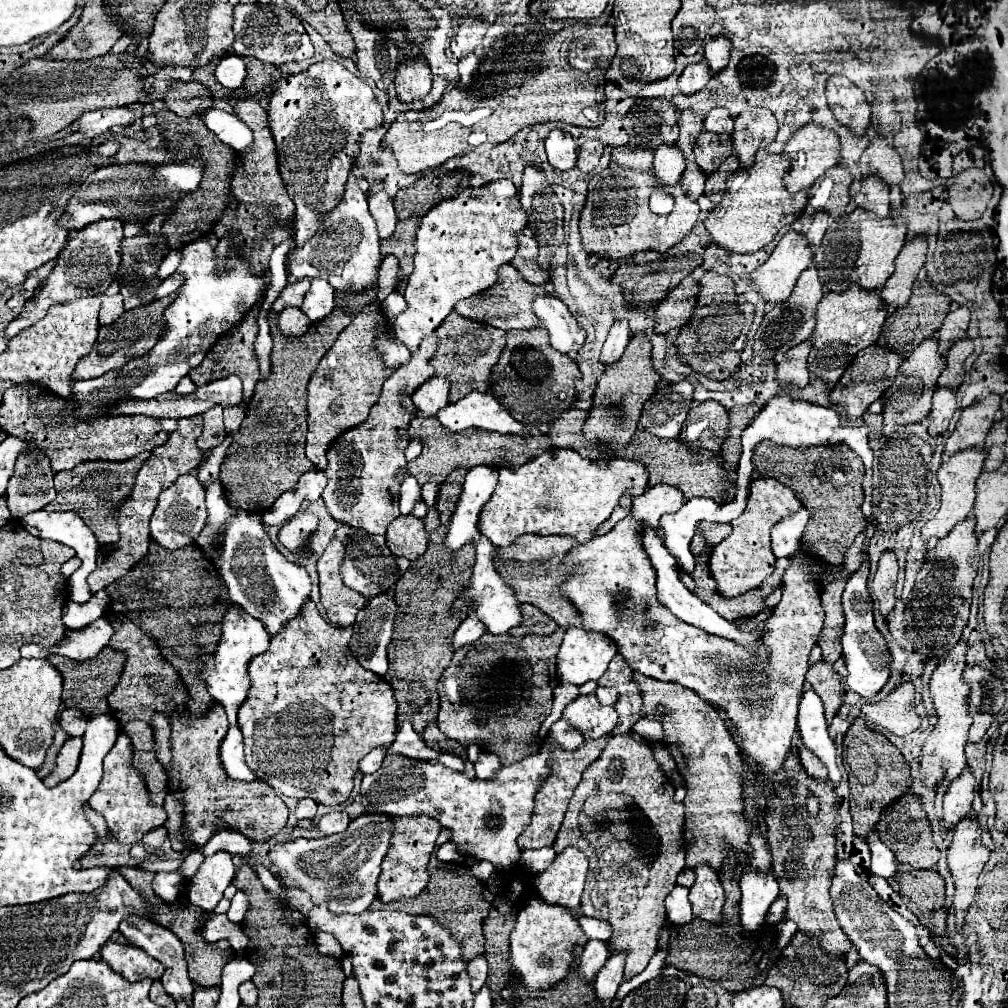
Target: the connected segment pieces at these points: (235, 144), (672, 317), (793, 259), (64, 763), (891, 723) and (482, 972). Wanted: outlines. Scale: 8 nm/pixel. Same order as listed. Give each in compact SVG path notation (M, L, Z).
M210 108L208 112L202 114L204 124L218 136L220 142L224 142L226 146L234 148L236 154L246 154L252 146L254 146L254 136L248 128L248 124L244 120L240 120L238 116L230 116L222 110Z
M686 276L674 290L668 292L668 296L656 308L658 324L654 330L658 334L664 334L672 328L686 326L692 320L698 292L700 292L700 282L694 280L692 276Z
M788 230L770 254L768 262L752 274L760 296L768 302L786 300L798 282L800 272L810 266L812 258L814 250L808 240L800 232Z
M68 738L58 754L56 770L48 778L44 778L44 784L56 786L58 782L62 782L70 774L74 774L78 768L78 762L80 762L80 752L82 752L82 738Z
M900 684L894 692L888 694L886 700L862 706L862 714L878 728L896 736L912 734L920 728L920 716L914 710L914 684Z
M478 956L474 960L468 962L468 974L470 974L470 980L472 980L472 992L476 994L484 982L486 982L486 976L488 976L488 962L484 956Z

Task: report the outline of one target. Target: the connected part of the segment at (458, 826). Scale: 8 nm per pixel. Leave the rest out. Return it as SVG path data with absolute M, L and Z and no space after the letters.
M558 720L544 738L540 754L528 756L512 766L502 766L490 780L468 778L436 760L410 760L408 756L388 754L374 774L362 778L362 806L366 812L380 812L388 816L426 814L436 818L444 828L452 830L452 842L458 844L460 852L478 860L488 860L498 870L508 870L520 860L516 838L530 824L534 794L550 772L546 766L550 746L576 750L582 742L584 738L576 732L576 728L566 724L566 720Z

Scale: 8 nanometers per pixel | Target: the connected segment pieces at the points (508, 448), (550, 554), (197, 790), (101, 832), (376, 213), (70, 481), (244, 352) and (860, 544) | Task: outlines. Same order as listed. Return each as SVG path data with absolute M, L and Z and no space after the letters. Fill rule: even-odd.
M418 412L418 416L410 422L410 438L418 438L422 442L422 454L408 464L408 474L412 474L420 484L424 484L424 482L442 484L446 480L446 476L454 468L460 468L460 466L474 468L480 464L488 464L488 466L502 468L504 458L508 458L514 466L522 466L552 446L550 438L544 436L538 428L528 426L528 430L530 430L530 438L506 436L506 434L498 434L498 432L486 432L480 428L470 428L466 432L450 432L448 428L442 428L436 418L424 418Z
M520 536L512 546L498 548L500 560L496 562L496 570L502 576L502 580L514 588L520 602L534 604L542 608L558 626L570 628L570 626L582 626L582 620L578 620L578 612L574 612L574 604L564 600L564 596L558 596L558 584L562 584L562 560L570 548L576 548L578 542L570 540L568 536Z
M216 704L212 712L200 718L190 718L188 710L176 710L170 720L174 762L166 772L170 778L168 786L178 790L186 810L184 830L196 846L204 846L214 836L214 824L222 820L226 828L238 830L252 842L266 842L282 828L280 798L274 792L266 792L264 782L238 782L226 776L218 760L220 716L226 716L226 712Z
M86 806L84 808L86 810L86 816L88 816L88 820L92 822L92 826L98 830L98 840L96 840L96 844L94 844L94 848L100 848L102 844L104 844L104 836L108 834L108 828L106 828L106 822L104 822L104 818L98 814L98 812L94 812L90 806Z
M378 192L378 194L368 194L368 204L370 204L370 214L376 218L380 238L390 238L398 222L394 200L388 194Z
M142 452L138 458L130 458L124 462L82 462L74 470L56 472L56 486L70 486L70 490L58 490L56 500L48 504L46 510L74 510L86 522L86 526L90 526L102 546L118 542L120 536L114 510L118 504L130 498L134 476L148 458L150 452Z
M254 308L254 310L240 322L240 326L238 326L234 332L224 334L224 336L216 342L214 350L208 352L206 360L204 360L196 370L190 372L190 380L192 380L196 386L198 386L198 384L208 384L208 382L214 382L214 380L220 380L220 378L226 378L226 376L230 376L230 374L236 374L236 376L240 376L243 384L243 398L246 401L251 399L255 385L260 377L258 362L256 362L256 352L254 352L254 340L256 340L256 334L258 334L258 324L256 324L258 312L260 312L260 308Z
M860 532L854 540L854 544L850 546L850 552L846 552L846 562L844 562L844 572L846 574L854 574L860 564L862 564L862 552L864 552L864 540L866 540L866 532Z

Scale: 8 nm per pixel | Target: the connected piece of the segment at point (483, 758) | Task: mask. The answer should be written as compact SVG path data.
M482 752L474 763L475 776L478 778L490 778L500 768L500 758L492 752Z

